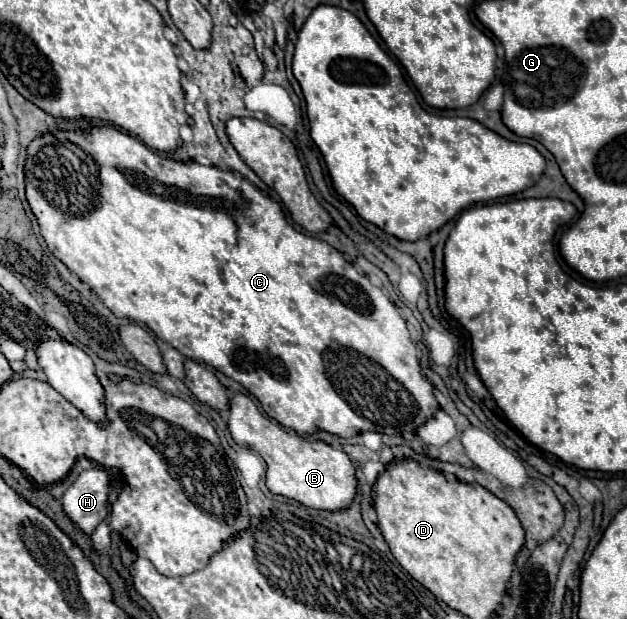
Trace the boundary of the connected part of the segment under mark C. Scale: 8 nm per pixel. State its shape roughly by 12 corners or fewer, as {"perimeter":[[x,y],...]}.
{"perimeter":[[30,143],[48,249],[298,433],[432,417],[406,321],[232,171]]}

